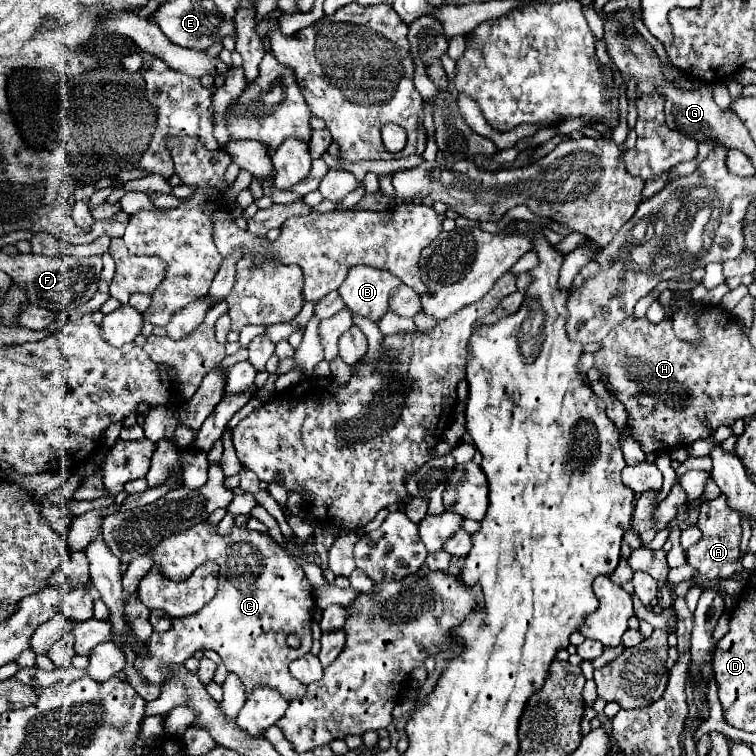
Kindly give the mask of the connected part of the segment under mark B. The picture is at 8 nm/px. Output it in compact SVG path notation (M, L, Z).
M353 266L339 288L339 294L353 316L363 316L379 322L391 304L391 292L401 280L385 270L371 266Z

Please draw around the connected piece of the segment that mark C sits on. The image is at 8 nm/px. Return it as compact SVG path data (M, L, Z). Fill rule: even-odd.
M201 522L195 528L183 530L181 534L173 534L173 536L161 540L159 546L155 550L151 550L151 556L155 562L153 566L161 568L173 580L189 578L193 574L193 570L207 560L217 562L221 570L219 570L217 596L209 604L205 604L203 610L173 620L173 628L163 634L159 634L159 632L151 634L149 650L153 650L153 658L149 658L145 662L141 662L141 660L135 662L135 668L143 674L143 678L147 682L161 684L161 678L163 678L161 666L183 664L197 650L213 648L215 652L219 652L219 656L223 658L229 672L241 674L247 694L249 694L249 690L253 690L253 686L259 686L259 684L277 686L277 690L281 690L281 694L285 694L285 698L289 698L289 700L305 694L305 684L301 684L299 680L295 680L291 676L289 662L293 662L295 658L299 658L311 650L313 638L311 638L309 626L311 626L311 608L313 608L313 588L311 588L303 568L279 542L275 542L269 534L251 532L245 528L235 528L231 534L219 536L215 532L215 526ZM291 634L295 634L301 640L299 648L291 648L287 644L287 636L291 636Z

